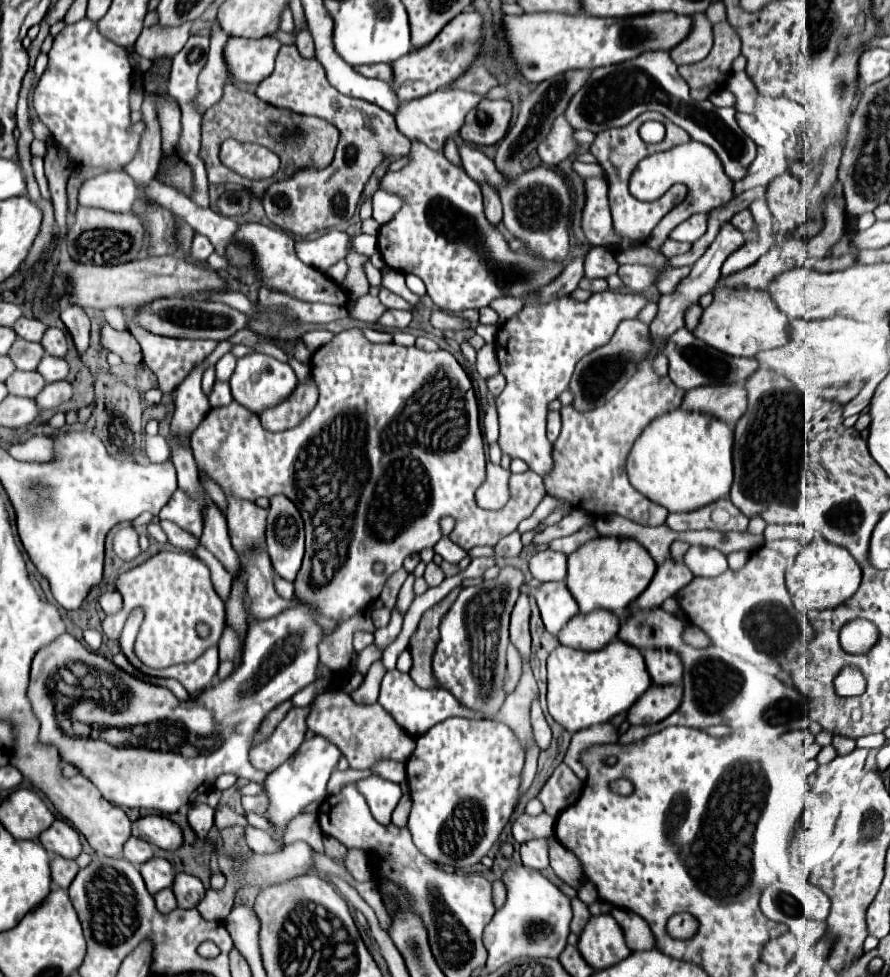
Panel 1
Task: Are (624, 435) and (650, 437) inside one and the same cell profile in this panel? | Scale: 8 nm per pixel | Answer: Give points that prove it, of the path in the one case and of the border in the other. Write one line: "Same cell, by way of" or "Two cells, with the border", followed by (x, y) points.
Two cells, with the border (628, 475), (626, 461), (635, 440), (639, 439), (641, 432), (647, 427), (647, 424), (651, 423), (651, 420), (677, 408)

